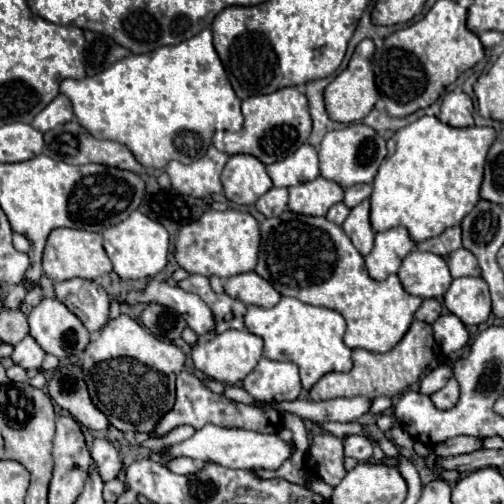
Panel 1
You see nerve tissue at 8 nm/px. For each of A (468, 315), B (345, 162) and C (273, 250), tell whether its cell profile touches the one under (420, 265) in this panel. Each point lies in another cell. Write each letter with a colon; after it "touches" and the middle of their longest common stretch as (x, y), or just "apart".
A: touches (447, 288)
B: apart
C: touches (405, 290)

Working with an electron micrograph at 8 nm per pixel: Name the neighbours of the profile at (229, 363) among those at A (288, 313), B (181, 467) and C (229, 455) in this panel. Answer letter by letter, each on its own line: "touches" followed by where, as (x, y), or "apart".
A: touches (259, 337)
B: apart
C: apart

